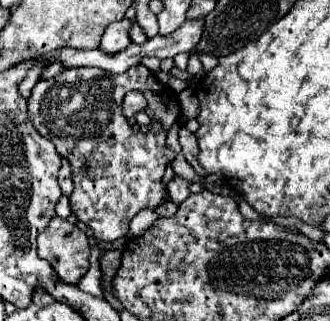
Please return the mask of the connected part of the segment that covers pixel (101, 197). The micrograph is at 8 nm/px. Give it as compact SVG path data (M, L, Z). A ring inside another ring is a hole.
M135 65L131 71L125 71L121 75L111 75L103 69L97 67L79 67L79 69L65 69L57 77L47 79L47 81L37 81L37 87L33 89L29 101L29 119L35 125L35 129L51 139L57 147L57 153L61 157L67 157L71 163L71 173L73 173L73 193L71 193L71 213L77 215L79 221L87 223L99 241L113 243L121 237L127 235L131 219L141 211L141 209L155 209L165 201L165 189L163 189L163 173L165 165L175 159L175 153L165 147L165 135L179 117L179 101L173 89L169 95L165 93L165 87L157 81L157 77L145 67L145 65ZM137 89L147 97L149 109L153 117L161 119L163 129L161 133L141 133L133 131L125 115L121 113L121 103L123 97L131 91Z

